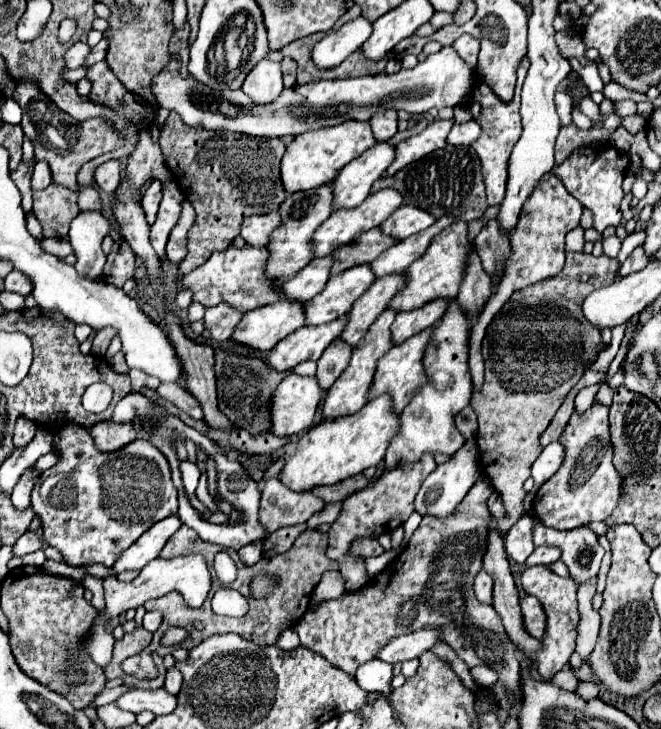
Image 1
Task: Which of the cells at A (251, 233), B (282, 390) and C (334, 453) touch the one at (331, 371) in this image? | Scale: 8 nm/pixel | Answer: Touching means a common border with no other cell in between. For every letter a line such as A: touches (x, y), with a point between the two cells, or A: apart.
A: apart
B: touches (318, 385)
C: apart

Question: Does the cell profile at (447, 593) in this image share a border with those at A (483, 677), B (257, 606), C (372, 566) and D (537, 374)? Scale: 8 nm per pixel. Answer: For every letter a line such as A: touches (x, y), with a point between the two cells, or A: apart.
A: touches (491, 668)
B: touches (300, 618)
C: touches (386, 566)
D: touches (491, 481)

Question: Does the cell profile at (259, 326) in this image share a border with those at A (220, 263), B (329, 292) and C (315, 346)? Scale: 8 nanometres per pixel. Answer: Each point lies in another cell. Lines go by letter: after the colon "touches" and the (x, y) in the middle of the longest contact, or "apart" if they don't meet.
A: touches (263, 305)
B: touches (303, 314)
C: touches (286, 336)

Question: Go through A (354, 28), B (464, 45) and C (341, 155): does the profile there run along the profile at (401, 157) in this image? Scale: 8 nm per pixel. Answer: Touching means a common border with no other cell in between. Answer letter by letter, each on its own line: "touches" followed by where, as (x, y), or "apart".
A: apart
B: apart
C: apart

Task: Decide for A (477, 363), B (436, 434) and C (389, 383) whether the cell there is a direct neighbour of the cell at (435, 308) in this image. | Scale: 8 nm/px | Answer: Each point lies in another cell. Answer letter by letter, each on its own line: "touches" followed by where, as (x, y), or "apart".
A: apart
B: touches (442, 314)
C: touches (412, 336)

